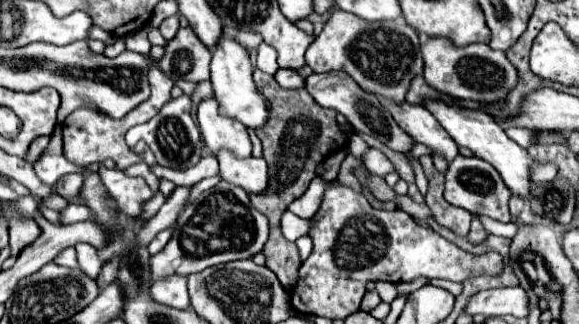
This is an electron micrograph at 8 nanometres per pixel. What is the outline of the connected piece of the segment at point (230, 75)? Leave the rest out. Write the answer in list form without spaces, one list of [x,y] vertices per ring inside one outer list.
[[[223,34],[217,48],[213,50],[213,60],[211,60],[211,84],[213,84],[215,100],[219,104],[219,114],[241,122],[247,128],[257,130],[269,118],[269,104],[265,96],[261,96],[261,92],[255,88],[251,74],[253,74],[253,68],[249,62],[249,52],[241,44],[237,44],[235,40]]]

